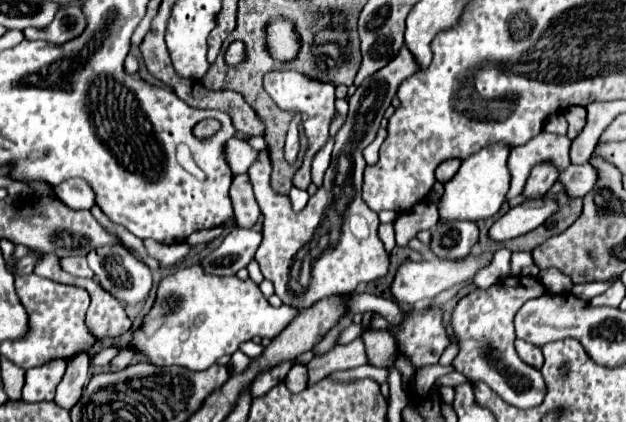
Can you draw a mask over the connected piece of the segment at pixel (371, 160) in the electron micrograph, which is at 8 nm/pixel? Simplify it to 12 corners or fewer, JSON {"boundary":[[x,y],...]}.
{"boundary":[[380,128],[376,140],[364,148],[366,164],[378,162],[386,130]]}

